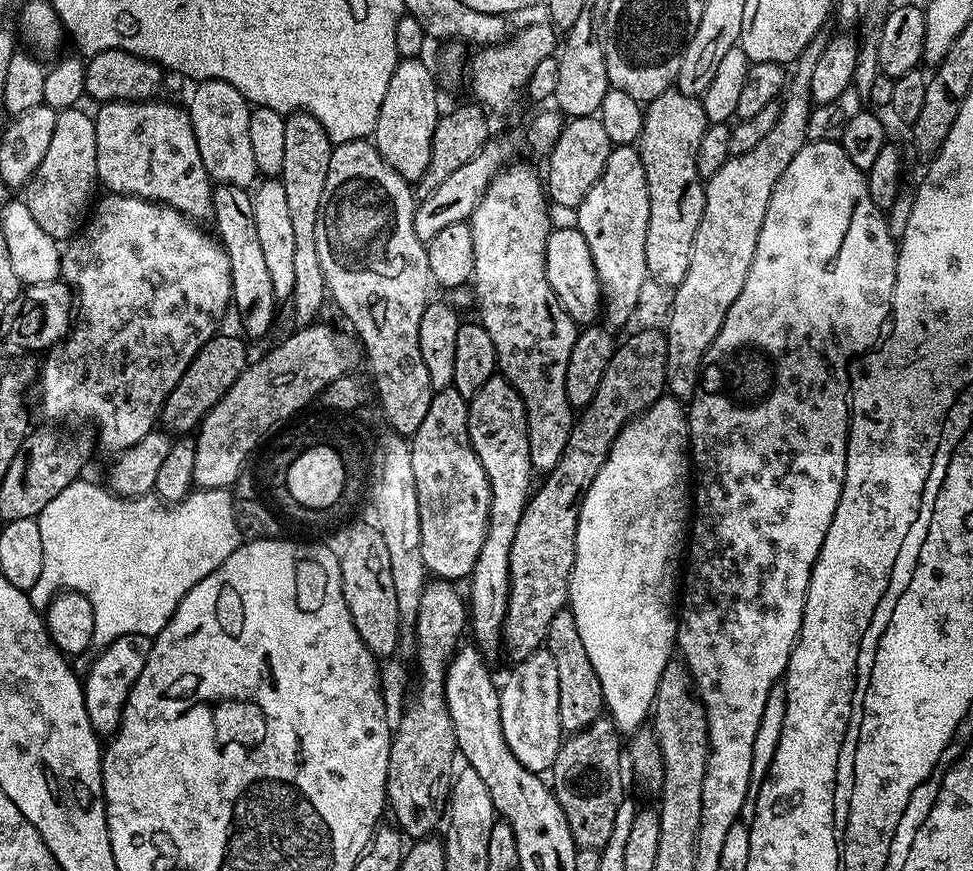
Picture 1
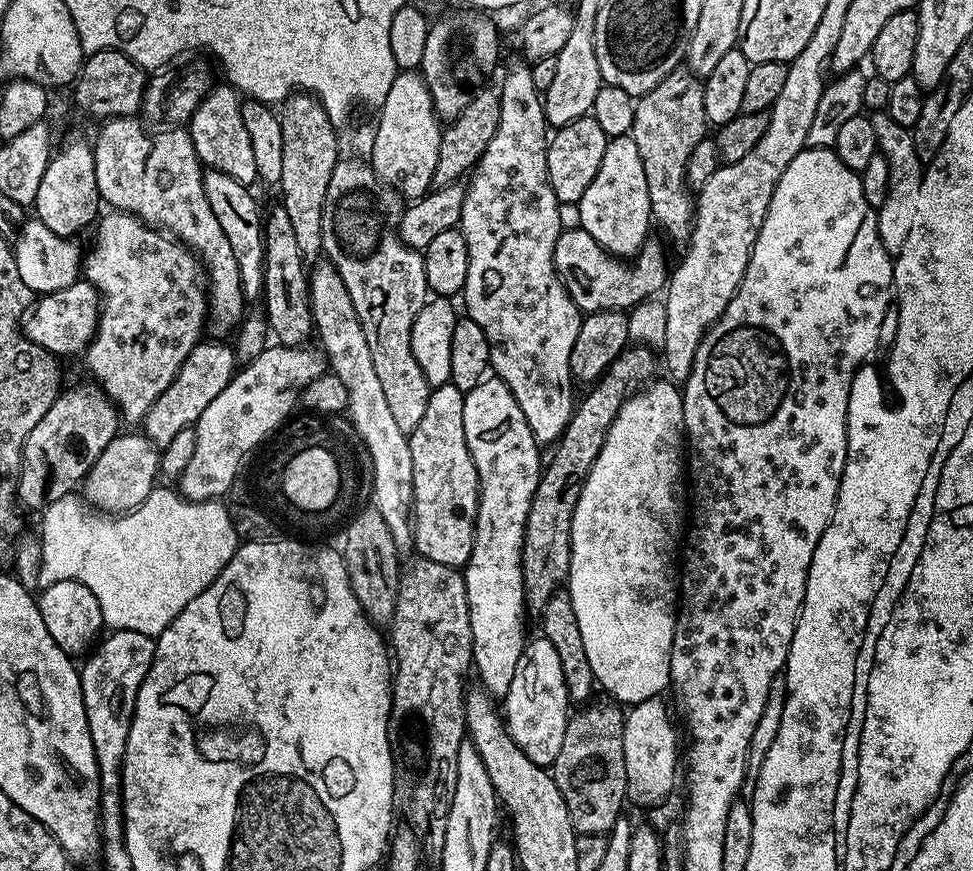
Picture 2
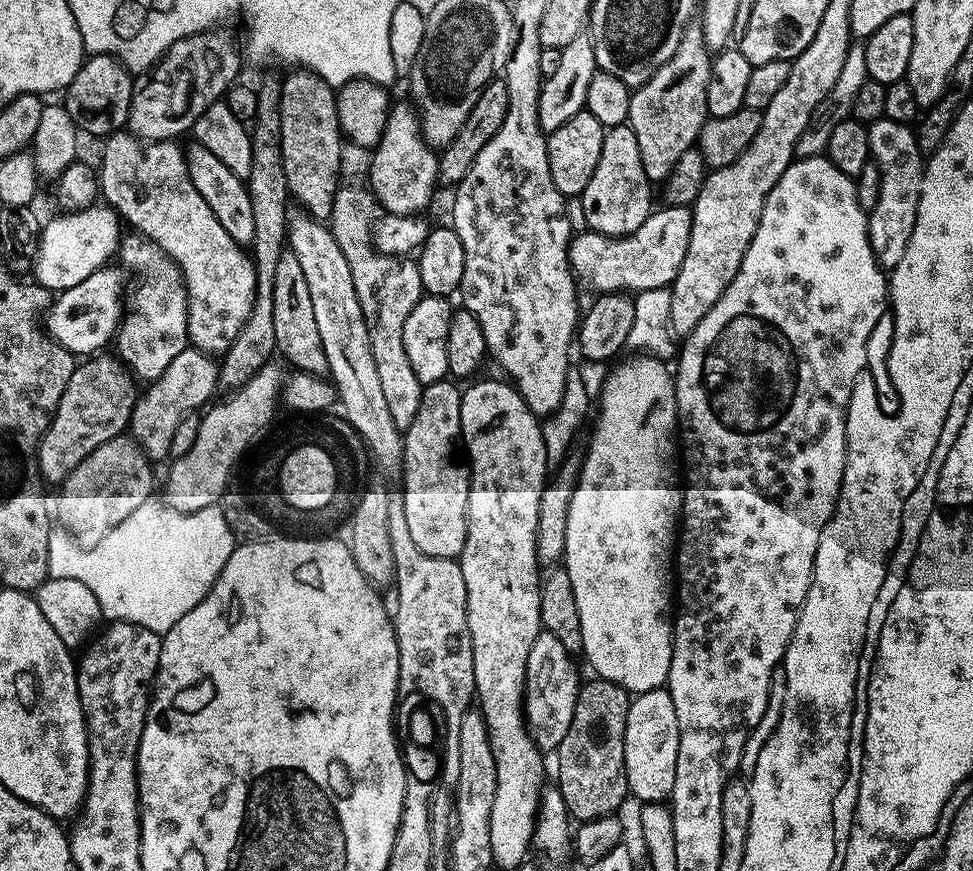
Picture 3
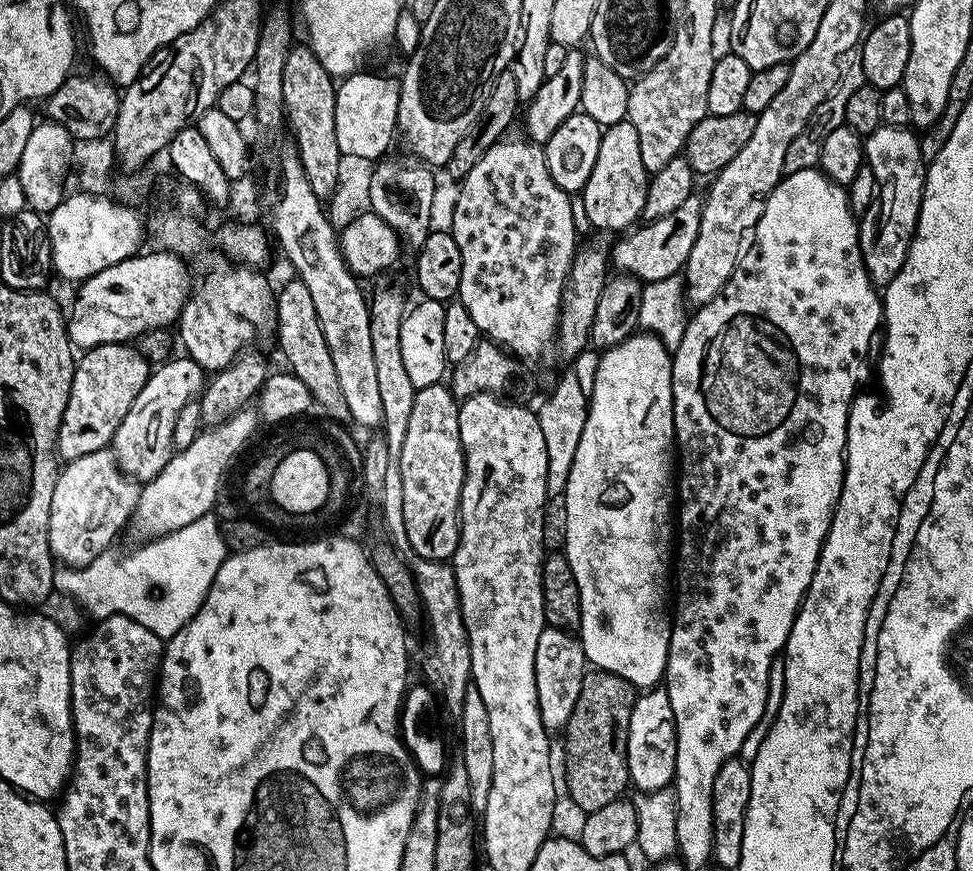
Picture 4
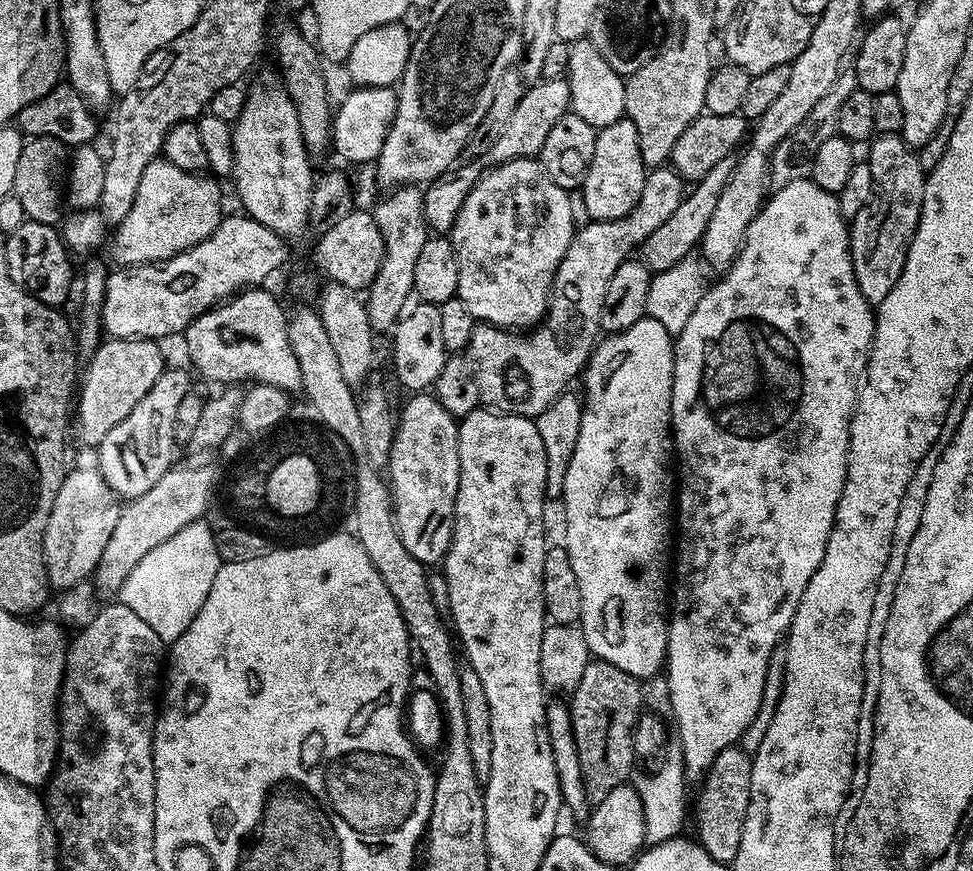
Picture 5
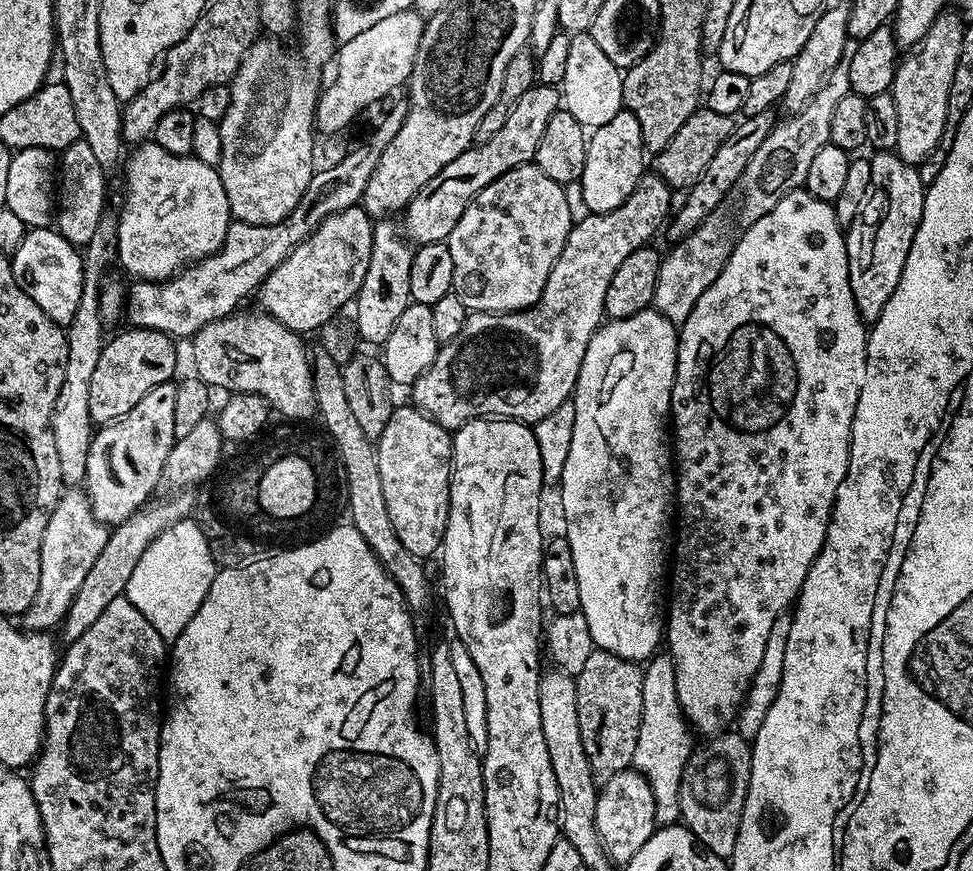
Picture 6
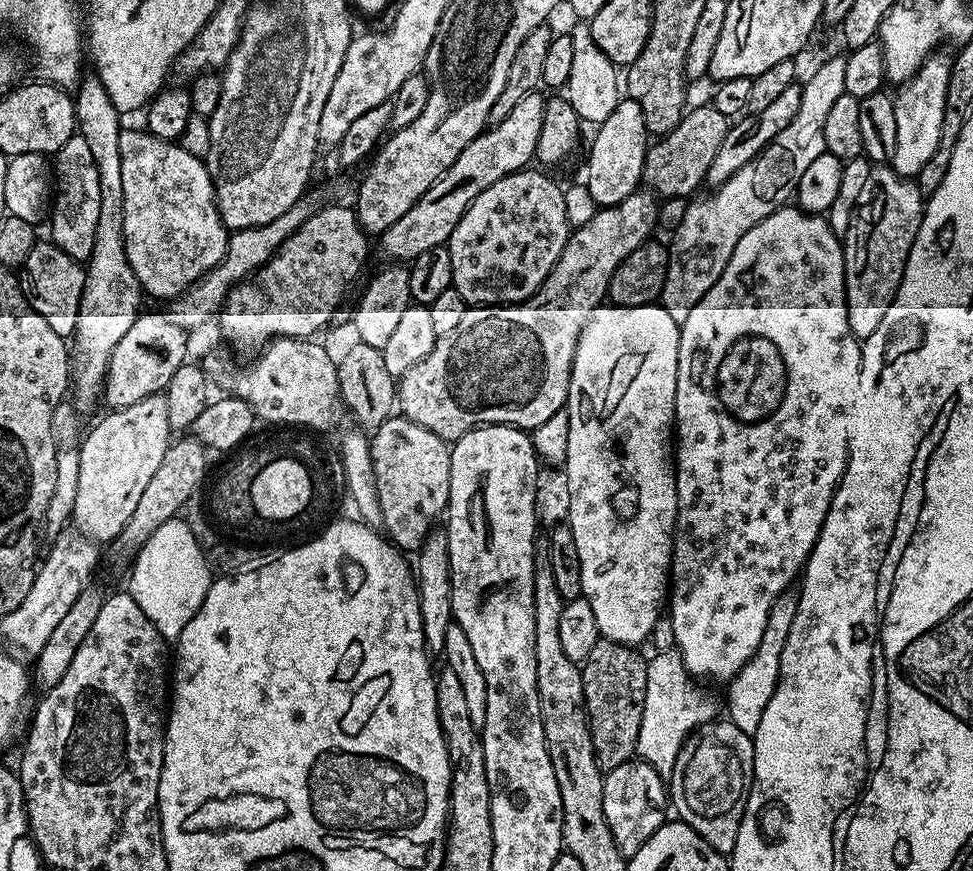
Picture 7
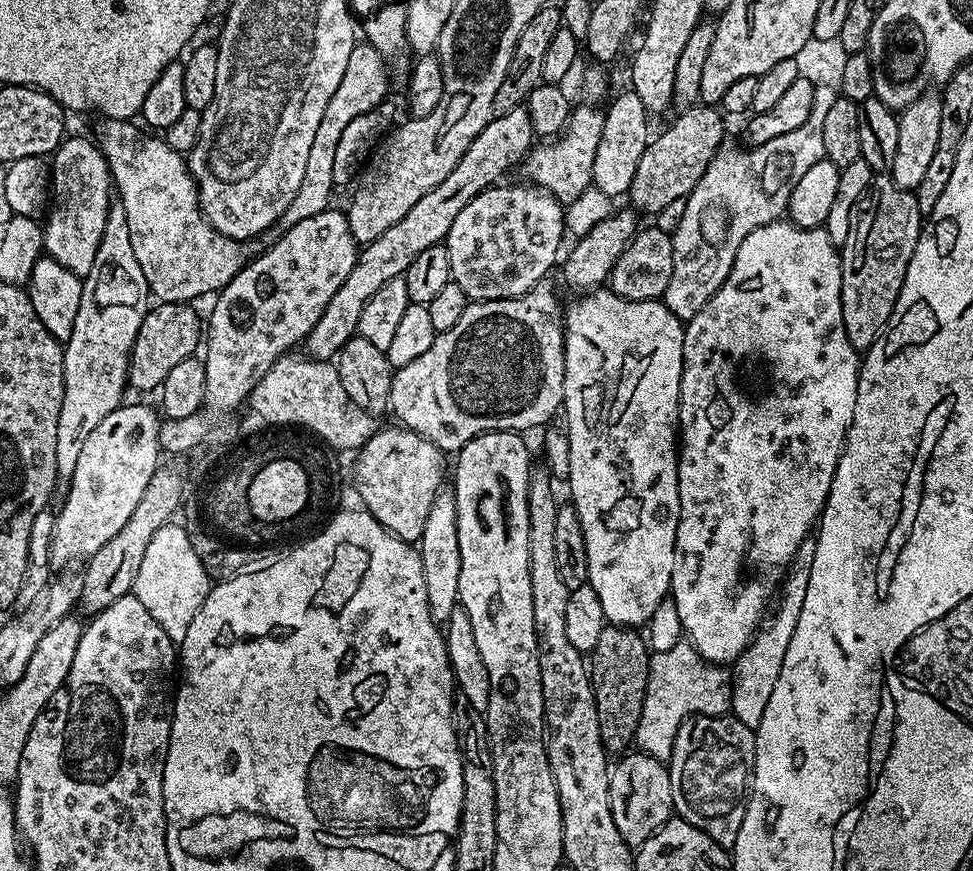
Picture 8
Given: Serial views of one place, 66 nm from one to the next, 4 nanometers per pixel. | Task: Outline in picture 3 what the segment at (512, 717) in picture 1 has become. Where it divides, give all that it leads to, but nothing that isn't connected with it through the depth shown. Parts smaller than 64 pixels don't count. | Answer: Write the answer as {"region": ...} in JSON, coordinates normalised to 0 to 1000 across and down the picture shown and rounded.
{"region":[[[555,724],[553,732],[549,732],[549,742],[545,742],[545,753],[541,755],[541,778],[539,780],[539,829],[543,832],[543,842],[545,847],[549,851],[556,865],[567,866],[570,865],[572,856],[578,852],[578,847],[582,847],[582,843],[586,838],[586,829],[590,825],[590,811],[594,806],[594,797],[596,796],[596,788],[598,777],[592,773],[592,762],[589,750],[582,746],[582,742],[578,742],[578,737],[573,737],[573,732],[569,732],[569,728]]]}

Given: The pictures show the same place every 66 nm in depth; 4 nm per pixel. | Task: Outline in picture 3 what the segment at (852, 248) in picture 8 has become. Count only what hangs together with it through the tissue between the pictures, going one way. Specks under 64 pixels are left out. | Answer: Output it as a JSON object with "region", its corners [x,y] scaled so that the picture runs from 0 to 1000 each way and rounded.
{"region":[[[910,135],[891,144],[891,149],[894,184],[902,191],[906,204],[902,232],[892,243],[894,282],[904,307],[916,310],[923,305],[923,301],[927,301],[927,292],[931,292],[931,278],[935,278],[935,269],[939,269],[952,181],[943,172],[940,150],[932,142]]]}

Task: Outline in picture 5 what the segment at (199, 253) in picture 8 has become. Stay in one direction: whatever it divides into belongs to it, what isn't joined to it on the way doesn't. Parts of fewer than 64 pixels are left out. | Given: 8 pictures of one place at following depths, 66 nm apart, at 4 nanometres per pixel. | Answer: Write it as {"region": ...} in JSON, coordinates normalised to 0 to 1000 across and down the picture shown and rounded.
{"region":[[[161,181],[146,195],[138,237],[122,257],[119,294],[124,304],[160,303],[198,285],[220,266],[230,249],[227,211],[221,203],[187,195],[179,186]]]}

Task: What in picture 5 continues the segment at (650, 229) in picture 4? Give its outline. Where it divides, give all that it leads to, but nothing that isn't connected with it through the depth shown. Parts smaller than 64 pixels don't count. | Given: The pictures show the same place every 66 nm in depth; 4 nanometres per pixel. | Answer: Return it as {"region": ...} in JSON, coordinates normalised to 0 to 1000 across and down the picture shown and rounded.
{"region":[[[752,179],[742,181],[742,186],[738,186],[738,191],[730,195],[730,200],[714,208],[712,216],[715,217],[712,220],[710,217],[704,224],[697,241],[693,241],[693,246],[689,246],[689,250],[684,250],[684,255],[676,259],[676,264],[672,264],[672,269],[668,269],[668,273],[664,273],[658,281],[657,297],[661,299],[664,307],[670,309],[671,313],[689,310],[689,305],[701,301],[701,296],[712,293],[713,286],[724,271],[730,250],[734,247],[734,237],[738,237],[738,227],[742,227],[742,218],[755,193],[756,184]]]}

